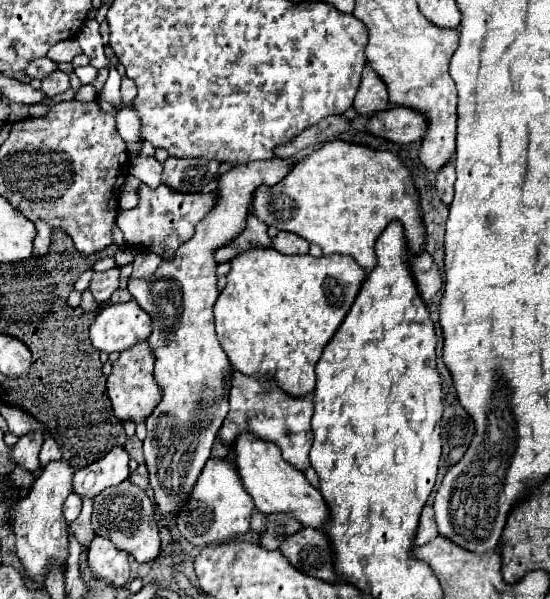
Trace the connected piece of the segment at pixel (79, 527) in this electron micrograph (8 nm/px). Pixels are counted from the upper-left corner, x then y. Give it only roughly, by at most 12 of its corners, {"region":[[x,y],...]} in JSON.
{"region":[[84,500],[82,512],[68,532],[88,550],[96,536],[90,516],[92,500]]}

